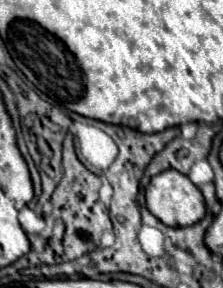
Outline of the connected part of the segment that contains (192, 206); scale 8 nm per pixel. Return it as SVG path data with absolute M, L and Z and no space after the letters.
M164 171L150 181L146 187L146 205L154 217L172 229L196 225L206 215L200 189L178 171Z

